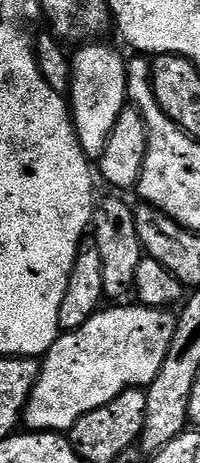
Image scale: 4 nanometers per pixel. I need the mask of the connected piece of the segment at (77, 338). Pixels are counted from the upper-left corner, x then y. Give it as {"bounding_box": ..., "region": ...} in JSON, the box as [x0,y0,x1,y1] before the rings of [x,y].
{"bounding_box":[22,308,175,433],"region":[[[107,308],[96,311],[85,323],[72,332],[63,332],[55,344],[42,357],[39,377],[23,410],[22,423],[32,432],[66,433],[85,414],[113,402],[126,388],[146,389],[157,378],[161,362],[173,338],[175,316],[161,308]]]}

